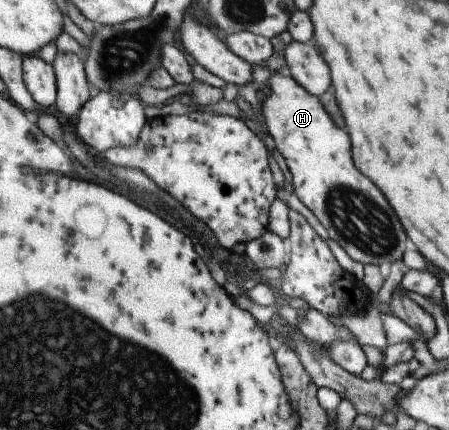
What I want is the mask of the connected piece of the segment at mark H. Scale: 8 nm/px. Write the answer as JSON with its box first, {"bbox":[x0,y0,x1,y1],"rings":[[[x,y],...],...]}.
{"bbox":[257,72,406,267],"rings":[[[274,72],[264,83],[270,93],[264,95],[257,109],[258,114],[266,125],[266,136],[271,147],[274,147],[284,159],[292,177],[292,190],[298,200],[316,217],[328,237],[335,241],[350,259],[362,263],[363,266],[375,267],[382,263],[398,262],[406,249],[406,235],[394,211],[386,203],[384,195],[352,165],[348,135],[332,123],[318,97],[306,93],[290,76]]]}

